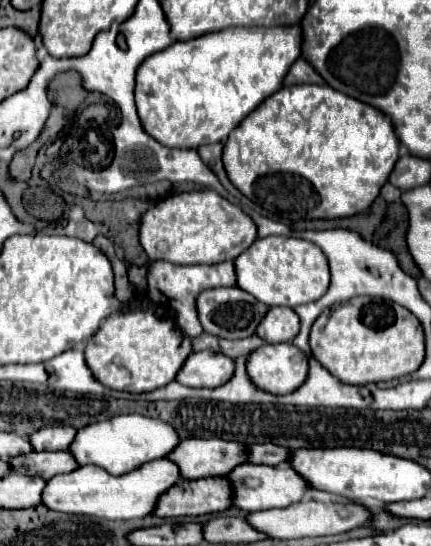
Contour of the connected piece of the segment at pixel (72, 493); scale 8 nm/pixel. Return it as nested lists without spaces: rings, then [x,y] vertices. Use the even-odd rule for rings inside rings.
[[[160,459],[144,465],[144,469],[134,469],[126,475],[110,475],[106,469],[100,469],[98,465],[84,465],[76,469],[76,473],[66,473],[60,477],[52,477],[44,489],[44,505],[62,511],[62,513],[74,513],[74,515],[90,515],[100,519],[118,519],[118,521],[130,521],[130,519],[142,519],[152,515],[152,511],[158,505],[158,499],[162,493],[166,493],[170,487],[174,487],[180,481],[180,469],[170,459]]]

